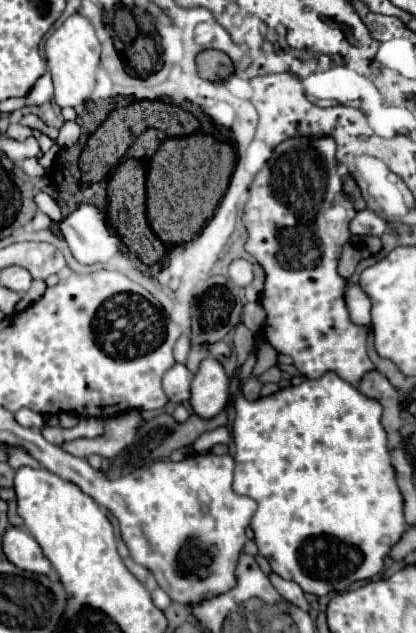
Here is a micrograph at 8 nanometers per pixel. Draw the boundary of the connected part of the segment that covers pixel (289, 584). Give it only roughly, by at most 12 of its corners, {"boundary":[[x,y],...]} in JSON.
{"boundary":[[270,574],[272,586],[282,598],[308,610],[302,602],[302,588],[292,580],[284,580],[278,574]]}

